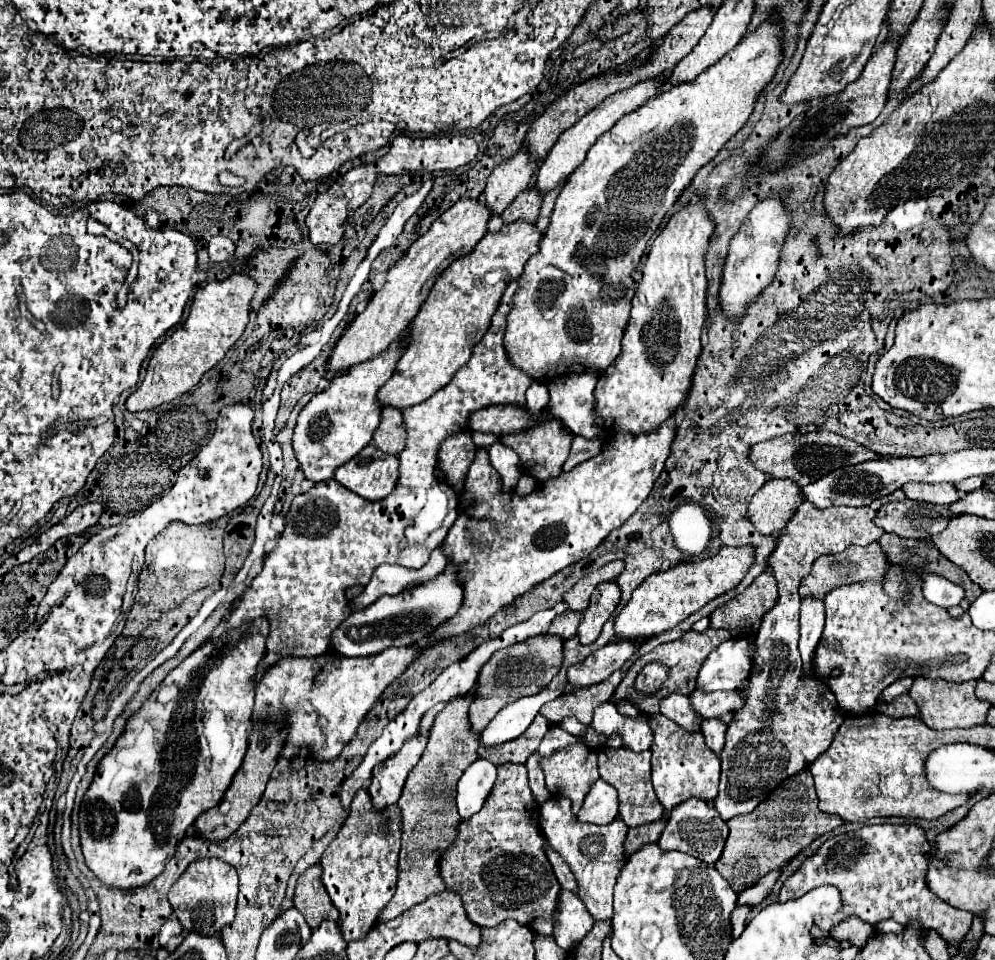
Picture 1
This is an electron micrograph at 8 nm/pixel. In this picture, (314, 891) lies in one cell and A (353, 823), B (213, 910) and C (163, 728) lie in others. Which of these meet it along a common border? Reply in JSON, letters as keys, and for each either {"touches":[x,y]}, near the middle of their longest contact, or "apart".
{"A":{"touches":[328,893]},"B":"apart","C":"apart"}

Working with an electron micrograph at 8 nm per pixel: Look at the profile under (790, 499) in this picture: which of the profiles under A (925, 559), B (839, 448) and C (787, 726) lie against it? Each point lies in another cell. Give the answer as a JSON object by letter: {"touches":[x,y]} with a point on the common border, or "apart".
{"A":"apart","B":{"touches":[786,478]},"C":{"touches":[790,518]}}

